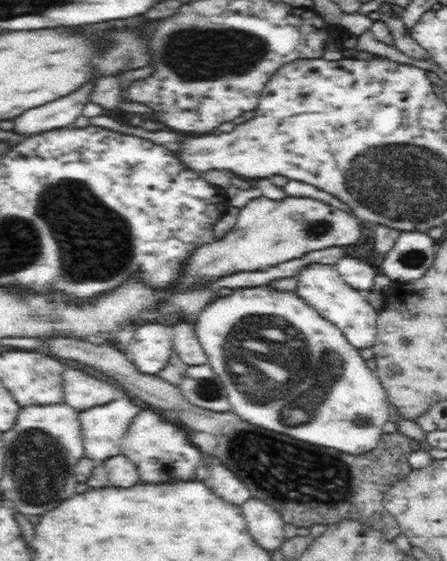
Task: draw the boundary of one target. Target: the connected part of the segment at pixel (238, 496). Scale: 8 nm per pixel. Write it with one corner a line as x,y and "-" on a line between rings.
220,462
209,469
209,481
205,481
209,487
213,487
213,491
223,497
229,503
241,505
243,501
247,501
251,497
249,489
245,487
245,483
237,477
236,473
229,471
225,465

